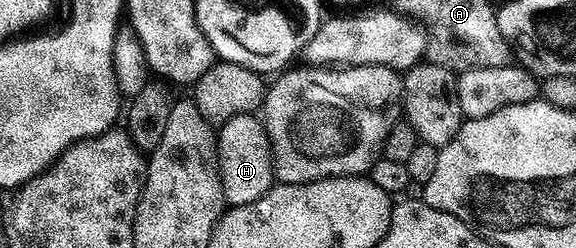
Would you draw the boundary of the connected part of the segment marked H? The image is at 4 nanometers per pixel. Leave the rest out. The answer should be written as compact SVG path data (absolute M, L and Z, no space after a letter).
M254 113L238 114L217 130L219 143L219 175L223 185L223 201L228 207L249 204L276 185L275 161L271 155L271 141L262 117Z

